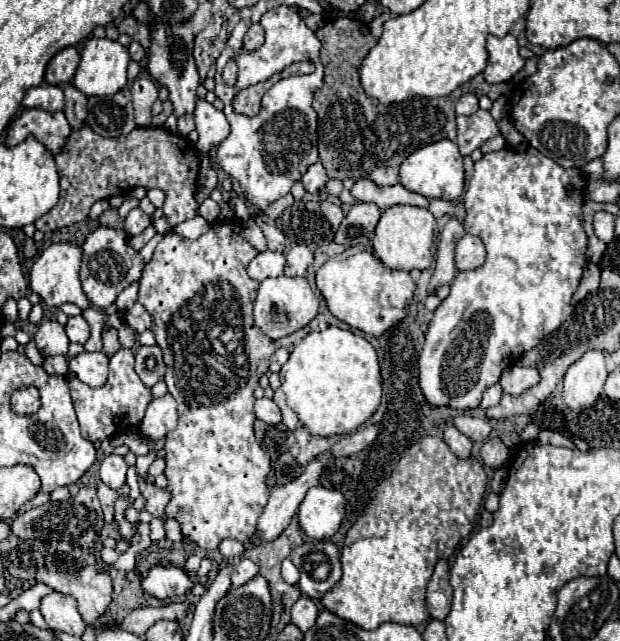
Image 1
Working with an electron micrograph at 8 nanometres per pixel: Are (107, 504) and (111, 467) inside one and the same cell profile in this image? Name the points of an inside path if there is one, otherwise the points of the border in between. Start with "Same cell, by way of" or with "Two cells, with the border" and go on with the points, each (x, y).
Two cells, with the border (98, 480), (104, 482), (104, 484), (107, 484), (108, 486), (110, 486), (110, 488), (113, 489), (120, 489), (121, 487), (124, 487), (126, 485)

